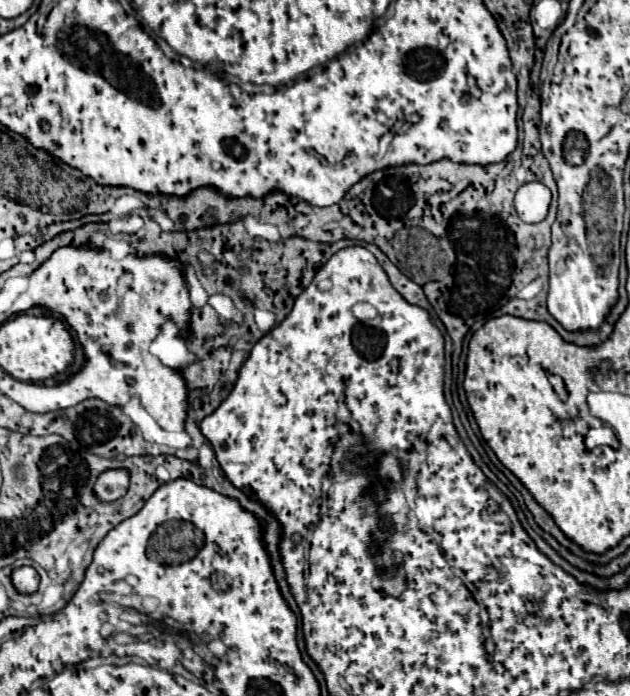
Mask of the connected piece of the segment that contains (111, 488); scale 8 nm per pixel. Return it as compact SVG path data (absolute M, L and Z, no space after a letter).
M107 471L95 483L95 495L99 499L119 499L127 491L127 471Z

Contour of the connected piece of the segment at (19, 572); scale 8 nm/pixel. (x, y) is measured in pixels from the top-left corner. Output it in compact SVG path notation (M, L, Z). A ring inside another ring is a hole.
M19 567L19 569L13 571L13 585L21 593L33 593L33 591L37 591L39 575L33 567Z

